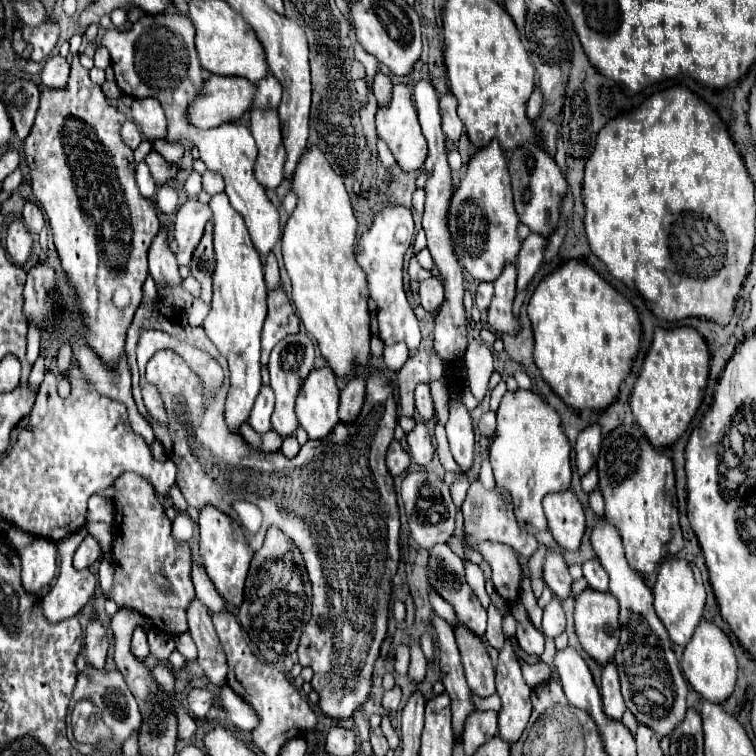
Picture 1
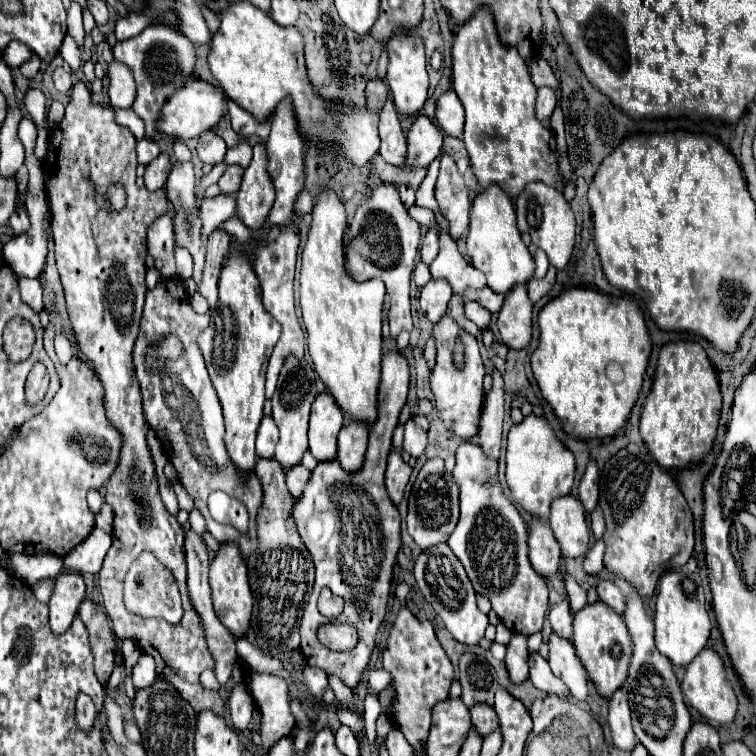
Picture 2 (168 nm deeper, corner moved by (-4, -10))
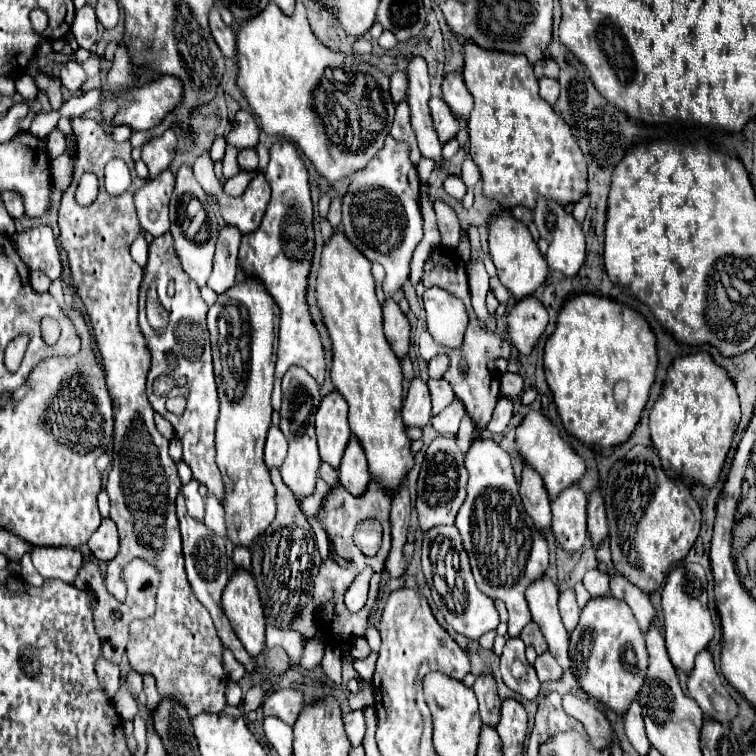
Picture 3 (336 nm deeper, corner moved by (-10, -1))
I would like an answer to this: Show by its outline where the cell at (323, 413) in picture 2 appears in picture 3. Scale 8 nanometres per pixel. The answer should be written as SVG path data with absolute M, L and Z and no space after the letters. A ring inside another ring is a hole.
M338 391L328 393L320 403L316 411L316 435L322 461L338 467L350 439L348 403Z

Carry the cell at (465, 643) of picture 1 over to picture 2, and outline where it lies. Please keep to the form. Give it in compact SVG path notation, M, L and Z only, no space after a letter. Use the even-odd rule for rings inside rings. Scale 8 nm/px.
M476 704L474 708L470 708L472 712L472 724L474 728L478 728L478 736L488 736L498 728L498 716L494 712L494 708L486 706L486 704Z

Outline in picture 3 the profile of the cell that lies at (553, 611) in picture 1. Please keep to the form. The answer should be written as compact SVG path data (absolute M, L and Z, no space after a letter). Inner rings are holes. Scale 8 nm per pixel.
M566 589L566 591L560 593L558 607L562 611L562 621L564 621L566 629L568 631L574 631L576 625L578 625L580 616L580 609L578 609L578 603L576 603L574 589Z

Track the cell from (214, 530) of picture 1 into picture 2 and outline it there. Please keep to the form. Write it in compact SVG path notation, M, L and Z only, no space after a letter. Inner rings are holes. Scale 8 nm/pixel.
M224 544L222 550L216 554L216 558L210 564L210 590L212 590L212 604L218 620L226 624L230 634L234 638L244 638L250 628L252 618L252 592L248 584L248 572L246 564L234 544Z

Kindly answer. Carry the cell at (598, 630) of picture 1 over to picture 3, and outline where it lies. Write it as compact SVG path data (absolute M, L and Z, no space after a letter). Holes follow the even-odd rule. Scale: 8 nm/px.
M592 597L580 613L578 627L570 635L570 661L580 687L588 695L596 697L612 711L624 713L628 709L628 703L636 699L644 683L644 671L648 667L644 635L630 607L616 597ZM628 651L634 653L634 665L628 665L624 661L624 655Z

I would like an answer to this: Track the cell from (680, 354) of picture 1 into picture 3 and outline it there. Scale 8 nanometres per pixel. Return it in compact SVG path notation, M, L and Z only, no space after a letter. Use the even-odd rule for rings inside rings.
M692 353L674 359L658 401L650 411L652 445L672 477L690 477L712 487L722 471L726 453L740 423L738 393L728 373L714 363L710 353Z

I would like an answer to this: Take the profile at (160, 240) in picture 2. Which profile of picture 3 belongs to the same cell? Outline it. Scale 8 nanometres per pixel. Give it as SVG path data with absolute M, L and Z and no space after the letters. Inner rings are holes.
M164 171L134 193L140 225L154 237L160 237L170 227L168 205L172 191L174 191L174 175L170 171Z

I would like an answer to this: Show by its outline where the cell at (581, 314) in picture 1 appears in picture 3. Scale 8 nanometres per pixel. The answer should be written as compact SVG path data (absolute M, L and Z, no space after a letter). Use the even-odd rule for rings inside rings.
M592 293L568 299L544 347L544 373L566 431L586 445L614 447L636 429L656 375L656 337L642 313Z

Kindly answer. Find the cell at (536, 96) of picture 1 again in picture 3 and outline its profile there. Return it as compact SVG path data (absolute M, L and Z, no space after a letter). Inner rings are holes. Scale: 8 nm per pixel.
M540 77L540 97L544 101L548 101L550 105L554 105L558 101L558 95L560 95L558 81L550 79L550 77Z

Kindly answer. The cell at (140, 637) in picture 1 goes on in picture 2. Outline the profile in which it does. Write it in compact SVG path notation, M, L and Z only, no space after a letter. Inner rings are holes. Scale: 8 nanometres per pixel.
M142 654L138 664L134 666L134 672L132 672L134 690L150 688L150 684L154 684L154 680L156 680L156 676L154 676L154 658Z

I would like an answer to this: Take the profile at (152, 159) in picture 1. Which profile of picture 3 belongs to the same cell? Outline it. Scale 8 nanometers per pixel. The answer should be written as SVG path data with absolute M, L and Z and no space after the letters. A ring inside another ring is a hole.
M168 129L164 135L152 139L142 147L142 161L148 165L150 177L156 177L170 167L176 157L176 147L178 135L174 133L174 129Z

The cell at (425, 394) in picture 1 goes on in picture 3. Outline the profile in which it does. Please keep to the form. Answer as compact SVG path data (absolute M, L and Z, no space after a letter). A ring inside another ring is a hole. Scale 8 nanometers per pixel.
M430 379L428 381L430 397L432 397L432 415L438 415L446 405L454 401L452 387L444 379Z

